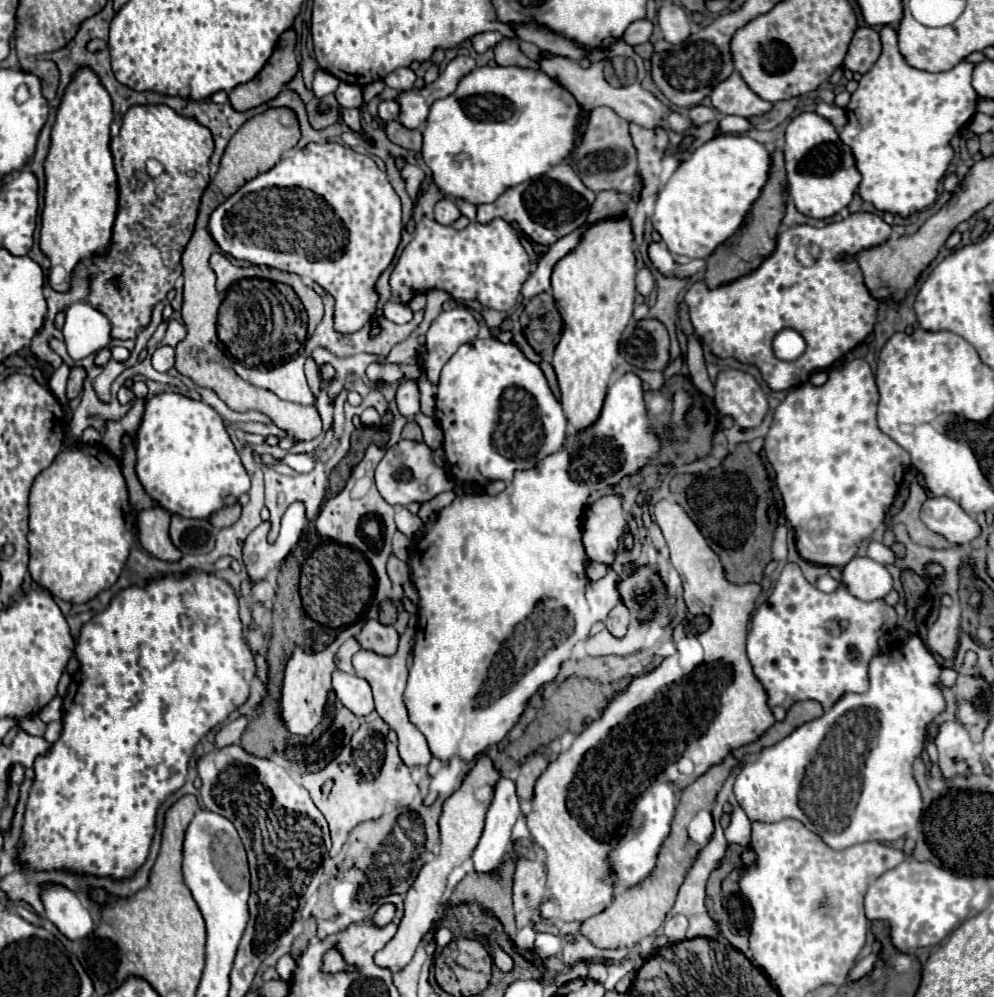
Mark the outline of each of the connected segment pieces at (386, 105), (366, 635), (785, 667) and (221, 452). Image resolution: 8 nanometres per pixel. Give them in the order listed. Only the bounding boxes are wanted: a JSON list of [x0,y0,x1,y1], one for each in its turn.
[[378,100,400,122],[356,620,398,656],[746,574,898,708],[136,394,250,518]]

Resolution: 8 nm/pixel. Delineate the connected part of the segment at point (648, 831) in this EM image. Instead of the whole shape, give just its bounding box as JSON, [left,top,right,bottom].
[610,782,676,888]

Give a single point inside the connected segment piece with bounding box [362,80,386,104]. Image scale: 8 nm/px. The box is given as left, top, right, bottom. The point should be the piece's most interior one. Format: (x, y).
(369, 92)

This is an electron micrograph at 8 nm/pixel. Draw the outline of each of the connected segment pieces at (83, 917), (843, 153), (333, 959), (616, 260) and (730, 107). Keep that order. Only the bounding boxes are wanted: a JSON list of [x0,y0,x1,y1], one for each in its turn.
[[40,884,94,940],[784,112,860,218],[322,948,356,973],[552,216,636,430],[710,70,774,116]]

